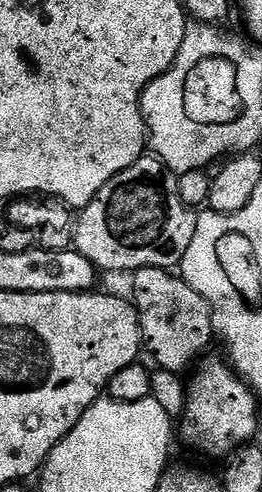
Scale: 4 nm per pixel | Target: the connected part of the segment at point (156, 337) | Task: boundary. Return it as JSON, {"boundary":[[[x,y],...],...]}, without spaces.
{"boundary":[[[139,269],[133,274],[132,304],[138,313],[143,350],[155,361],[158,369],[179,375],[195,364],[207,352],[210,340],[215,340],[210,305],[181,276],[169,269]]]}

